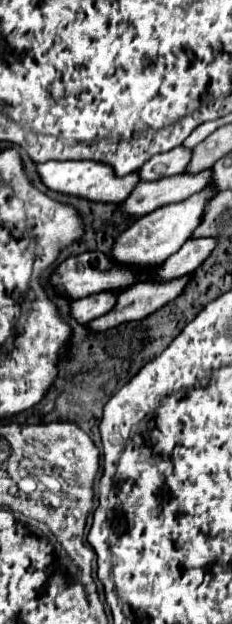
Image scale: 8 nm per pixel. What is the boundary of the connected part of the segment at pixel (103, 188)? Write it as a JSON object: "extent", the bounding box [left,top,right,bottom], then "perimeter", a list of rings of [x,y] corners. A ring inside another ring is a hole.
{"extent":[37,161,139,203],"perimeter":[[[47,161],[47,163],[37,165],[37,173],[47,189],[65,193],[65,195],[83,197],[97,203],[121,203],[139,183],[139,177],[133,173],[121,179],[121,177],[115,177],[111,167],[103,163],[93,163],[93,161]]]}

